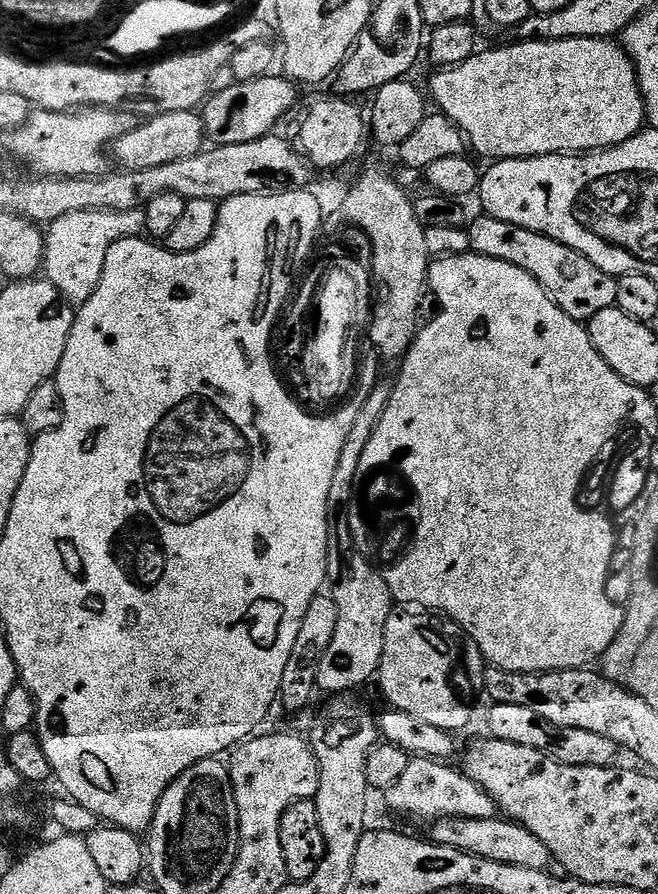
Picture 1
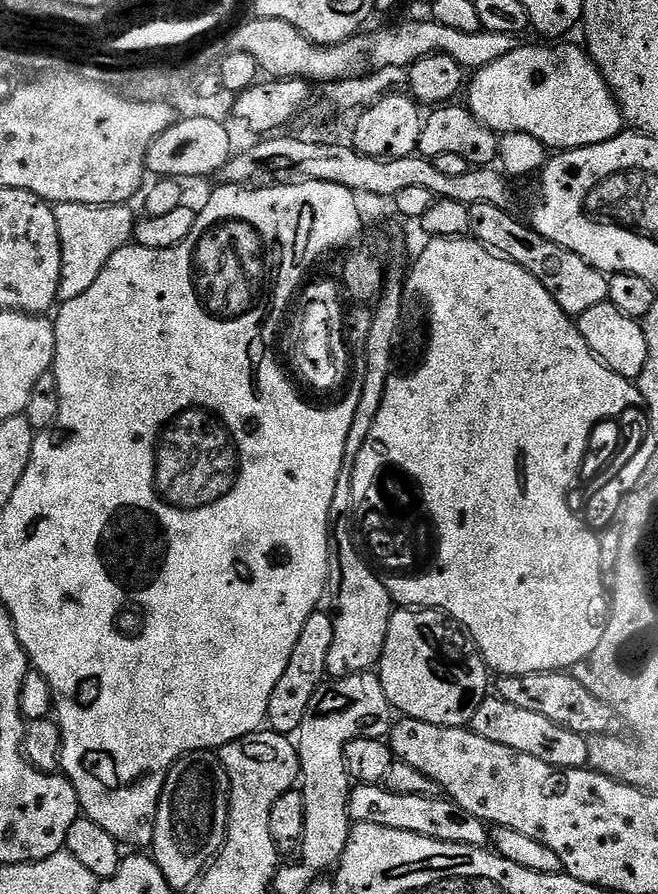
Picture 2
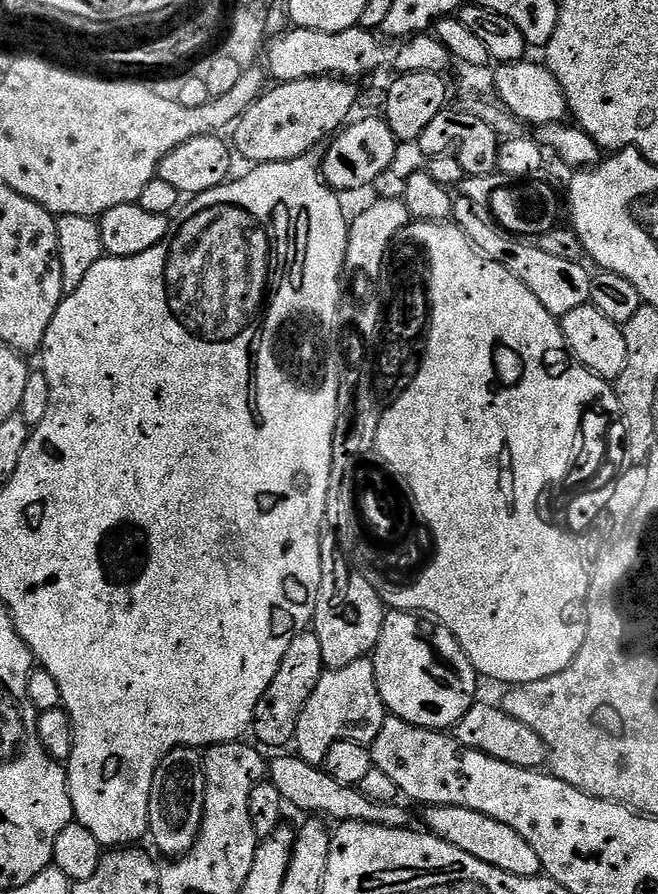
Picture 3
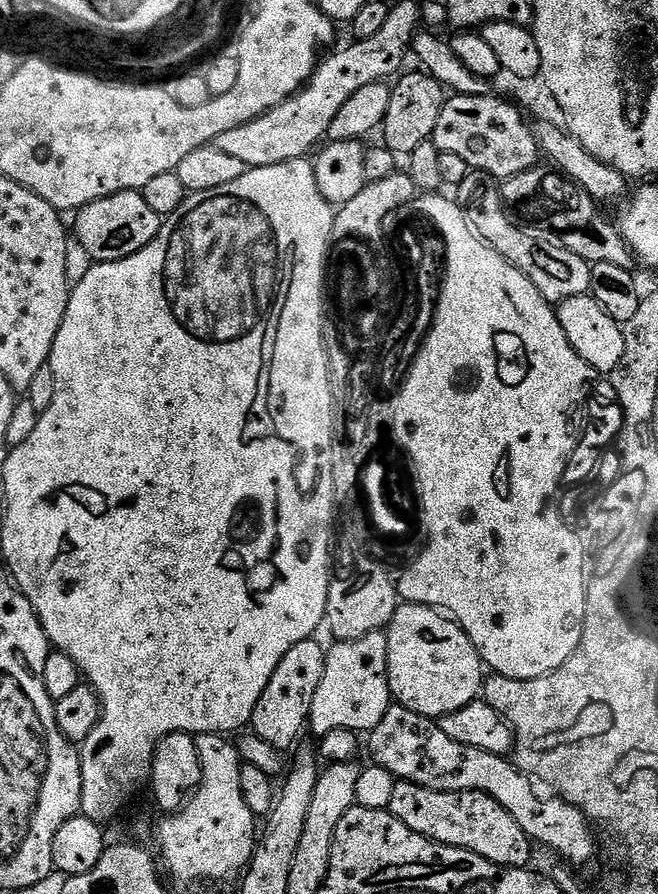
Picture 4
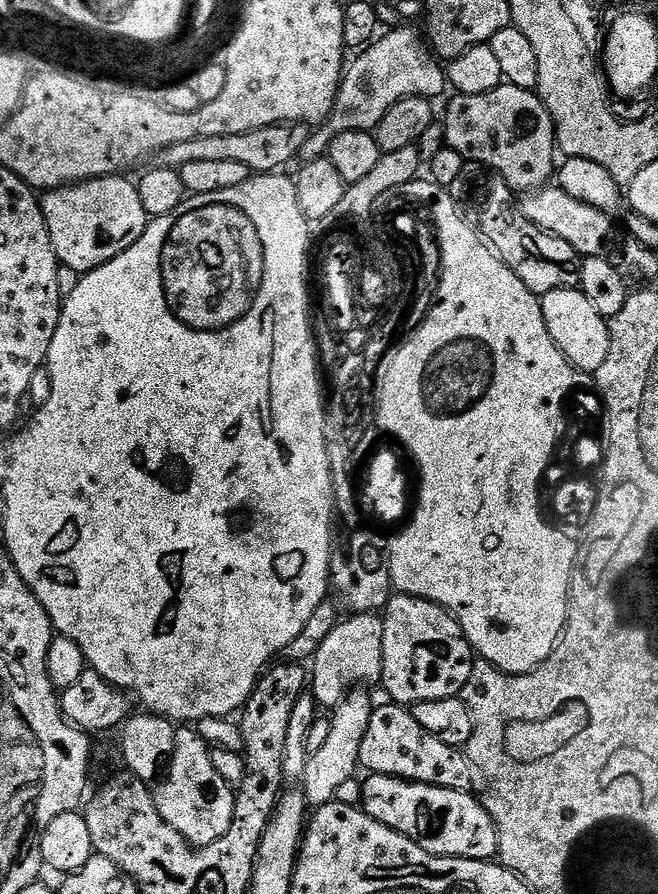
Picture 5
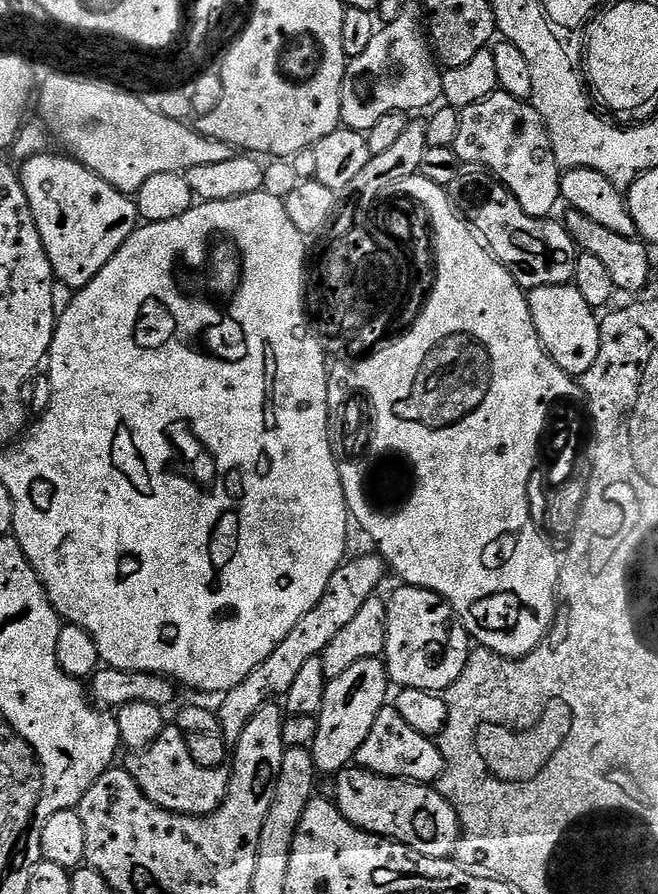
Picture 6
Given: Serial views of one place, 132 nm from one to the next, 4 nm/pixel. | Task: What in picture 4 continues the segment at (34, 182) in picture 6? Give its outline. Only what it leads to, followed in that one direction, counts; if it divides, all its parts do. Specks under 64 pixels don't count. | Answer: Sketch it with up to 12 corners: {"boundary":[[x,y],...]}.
{"boundary":[[140,192],[75,213],[75,243],[102,264],[154,242],[161,216]]}

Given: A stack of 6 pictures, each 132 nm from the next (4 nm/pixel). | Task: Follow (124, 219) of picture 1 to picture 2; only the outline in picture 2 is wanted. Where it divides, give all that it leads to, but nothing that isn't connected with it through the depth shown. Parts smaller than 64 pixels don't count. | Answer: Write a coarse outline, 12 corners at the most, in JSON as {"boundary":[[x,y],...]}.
{"boundary":[[57,204],[57,301],[94,286],[129,247],[137,213],[123,204]]}

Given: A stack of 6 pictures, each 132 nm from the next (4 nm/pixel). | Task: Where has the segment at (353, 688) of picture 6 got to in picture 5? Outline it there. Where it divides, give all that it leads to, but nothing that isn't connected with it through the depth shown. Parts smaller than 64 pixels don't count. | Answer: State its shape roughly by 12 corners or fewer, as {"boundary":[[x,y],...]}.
{"boundary":[[353,690],[330,716],[332,733],[311,753],[302,791],[331,804],[360,768],[374,711]]}

